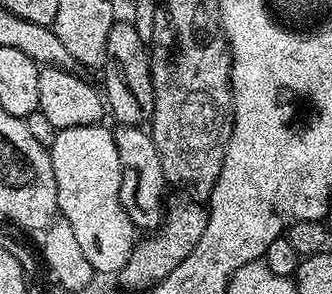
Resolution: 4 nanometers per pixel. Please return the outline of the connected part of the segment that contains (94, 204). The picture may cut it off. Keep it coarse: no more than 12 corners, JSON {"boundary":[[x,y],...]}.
{"boundary":[[104,125],[59,129],[59,214],[101,276],[138,242]]}

